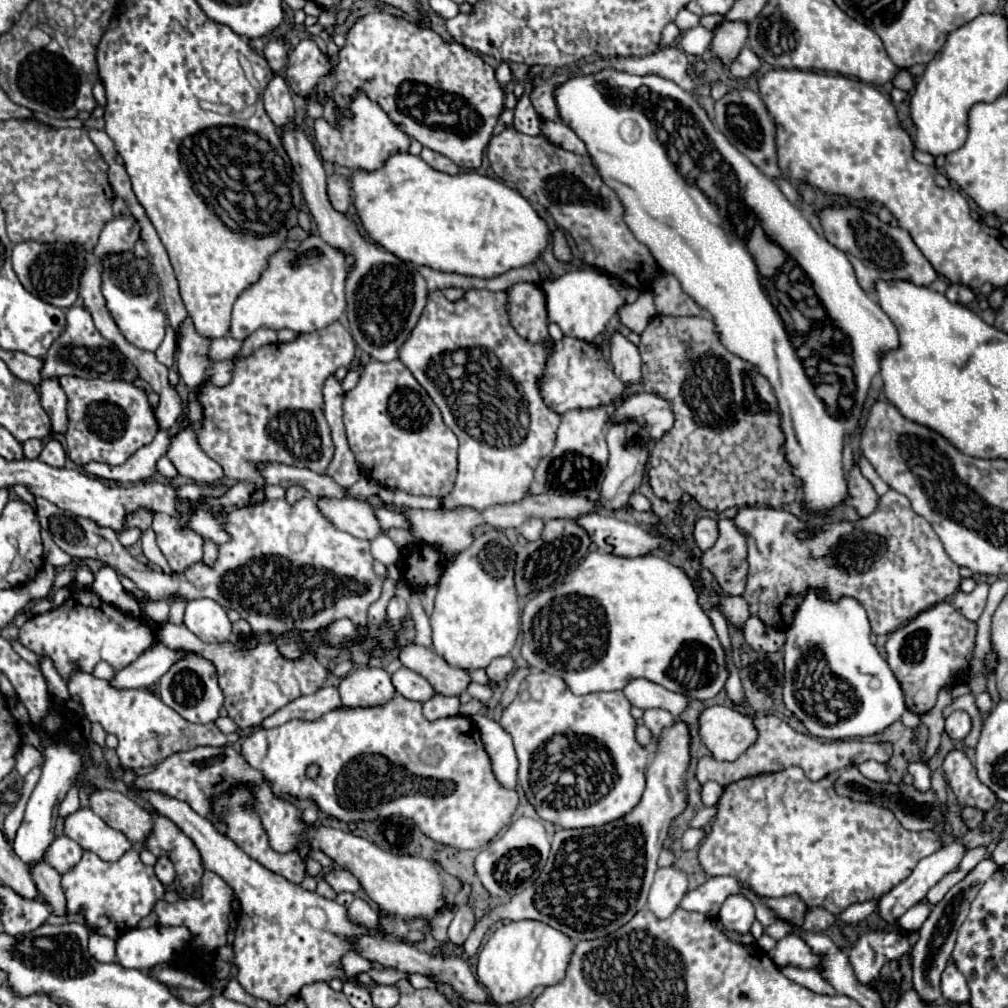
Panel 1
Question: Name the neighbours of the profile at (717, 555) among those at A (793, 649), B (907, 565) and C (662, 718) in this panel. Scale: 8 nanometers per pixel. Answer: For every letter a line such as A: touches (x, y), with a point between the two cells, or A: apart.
A: apart
B: touches (746, 553)
C: apart

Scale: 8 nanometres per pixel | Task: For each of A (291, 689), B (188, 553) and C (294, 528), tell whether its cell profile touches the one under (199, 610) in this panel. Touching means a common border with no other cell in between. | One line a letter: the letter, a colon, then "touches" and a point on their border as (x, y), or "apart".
A: touches (201, 639)
B: apart
C: touches (210, 599)

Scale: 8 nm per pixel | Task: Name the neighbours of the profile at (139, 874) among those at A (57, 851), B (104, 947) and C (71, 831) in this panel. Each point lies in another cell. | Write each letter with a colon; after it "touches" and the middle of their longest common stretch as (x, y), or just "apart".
A: touches (74, 865)
B: touches (103, 935)
C: touches (104, 859)

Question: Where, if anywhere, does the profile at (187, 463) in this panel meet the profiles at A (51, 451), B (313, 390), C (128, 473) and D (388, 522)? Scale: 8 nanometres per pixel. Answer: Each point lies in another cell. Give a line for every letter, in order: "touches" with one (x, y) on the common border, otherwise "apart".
A: apart
B: touches (199, 442)
C: touches (169, 443)
D: apart

